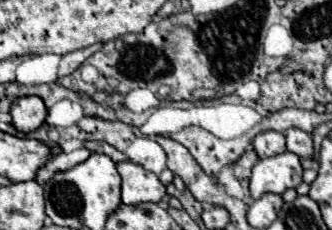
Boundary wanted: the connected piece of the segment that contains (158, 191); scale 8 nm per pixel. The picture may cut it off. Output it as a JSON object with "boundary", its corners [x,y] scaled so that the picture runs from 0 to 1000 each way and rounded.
{"boundary":[[[401,700],[352,709],[352,743],[370,778],[370,883],[419,891],[437,874],[479,883],[497,857],[497,804],[479,770]]]}

